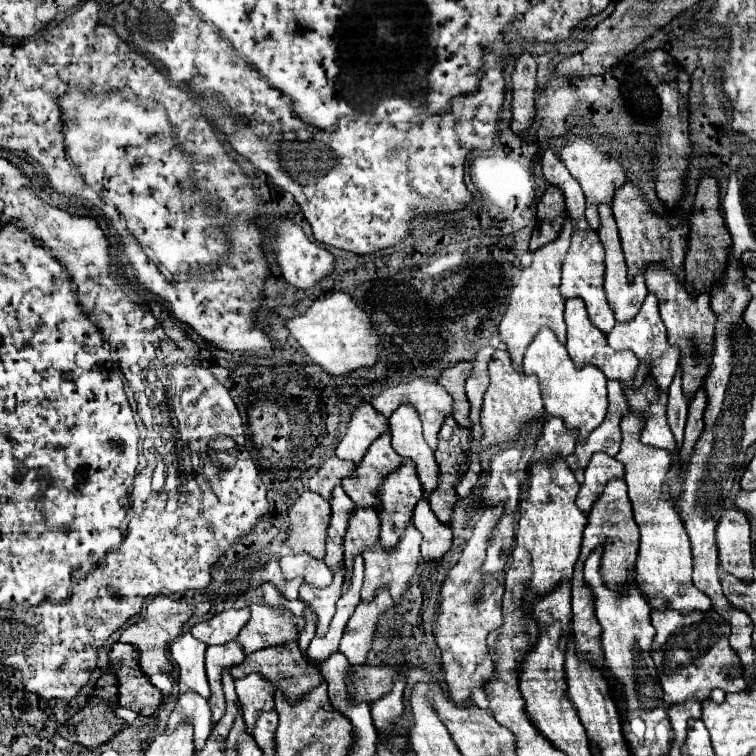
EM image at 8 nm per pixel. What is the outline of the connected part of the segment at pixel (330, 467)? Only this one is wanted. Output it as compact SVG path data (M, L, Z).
M338 456L328 458L318 470L316 474L310 478L310 486L314 492L318 492L322 498L328 500L332 488L336 484L340 484L340 480L344 476L348 476L348 472L352 472L352 462L350 460L342 460Z

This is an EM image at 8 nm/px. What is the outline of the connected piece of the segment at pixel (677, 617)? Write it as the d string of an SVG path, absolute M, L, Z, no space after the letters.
M652 610L652 626L656 628L656 638L652 644L652 660L660 672L660 684L664 690L666 704L682 704L686 700L704 702L710 698L710 692L714 688L722 688L724 692L748 690L748 680L742 674L740 658L730 648L730 642L728 642L728 636L730 636L728 622L716 610L688 612L688 614L682 614L678 610L664 610L664 612Z

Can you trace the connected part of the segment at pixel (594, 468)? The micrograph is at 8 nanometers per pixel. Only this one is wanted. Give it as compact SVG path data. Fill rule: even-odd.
M594 452L584 474L586 478L576 496L576 504L580 510L588 512L588 508L592 508L592 504L596 502L596 496L600 496L604 484L612 480L612 476L624 476L624 466L604 452Z

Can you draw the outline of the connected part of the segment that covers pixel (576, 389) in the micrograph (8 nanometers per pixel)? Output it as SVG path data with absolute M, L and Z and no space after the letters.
M540 328L540 332L530 342L530 346L524 354L522 370L526 374L538 376L546 412L550 416L562 418L568 424L568 428L578 430L580 432L578 442L584 442L590 436L590 432L602 424L602 420L606 416L606 406L608 406L606 376L596 366L576 368L566 352L566 346L562 342L558 342L556 334L550 328Z

